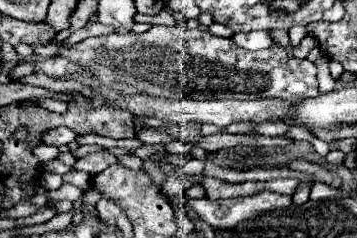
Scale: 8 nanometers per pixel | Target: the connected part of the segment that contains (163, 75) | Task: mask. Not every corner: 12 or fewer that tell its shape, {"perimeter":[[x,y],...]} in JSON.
{"perimeter":[[183,25],[59,55],[179,99],[291,101],[317,67]]}

